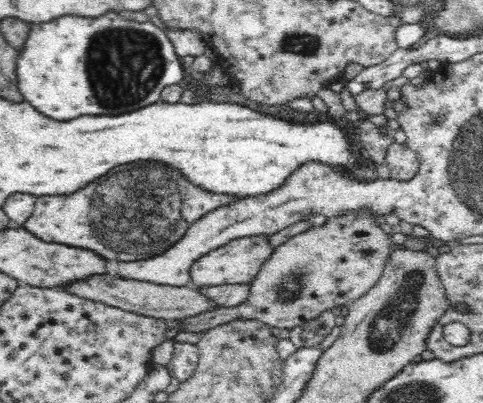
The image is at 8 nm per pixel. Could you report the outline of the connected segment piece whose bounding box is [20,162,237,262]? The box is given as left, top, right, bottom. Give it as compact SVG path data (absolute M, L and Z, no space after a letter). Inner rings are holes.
M136 162L114 168L108 176L96 180L96 184L90 184L88 188L82 188L72 196L46 195L38 198L33 214L26 224L20 226L26 226L26 231L47 243L56 242L94 250L108 260L139 261L154 254L159 255L180 240L188 227L203 219L208 213L216 211L216 208L232 204L234 200L237 198L196 188L174 168ZM150 176L154 176L156 188L152 186L152 182L146 182L150 180Z

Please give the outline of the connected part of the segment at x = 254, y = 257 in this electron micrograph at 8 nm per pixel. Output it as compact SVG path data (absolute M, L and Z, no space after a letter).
M258 235L251 237L244 237L239 239L231 240L230 243L225 244L223 247L216 249L215 251L209 252L208 255L199 258L194 265L191 266L191 282L190 286L216 286L221 284L250 284L252 280L259 275L260 269L263 264L271 259L275 247L270 244L267 235Z

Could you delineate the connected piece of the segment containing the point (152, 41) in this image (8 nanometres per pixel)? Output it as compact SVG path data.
M106 13L95 19L88 17L80 18L80 16L63 16L51 20L48 24L30 25L32 32L30 32L26 44L21 50L22 54L19 53L17 60L16 75L18 76L18 86L20 86L20 92L24 94L24 98L34 108L38 108L42 114L46 114L46 116L50 116L54 120L72 120L72 118L78 118L78 116L84 116L84 114L119 116L125 113L135 112L136 110L140 110L140 108L146 108L150 104L156 104L156 102L162 101L164 88L179 84L187 72L183 68L183 64L180 63L180 57L176 54L174 45L167 37L165 31L150 21L138 22L131 19L124 19L118 13Z

